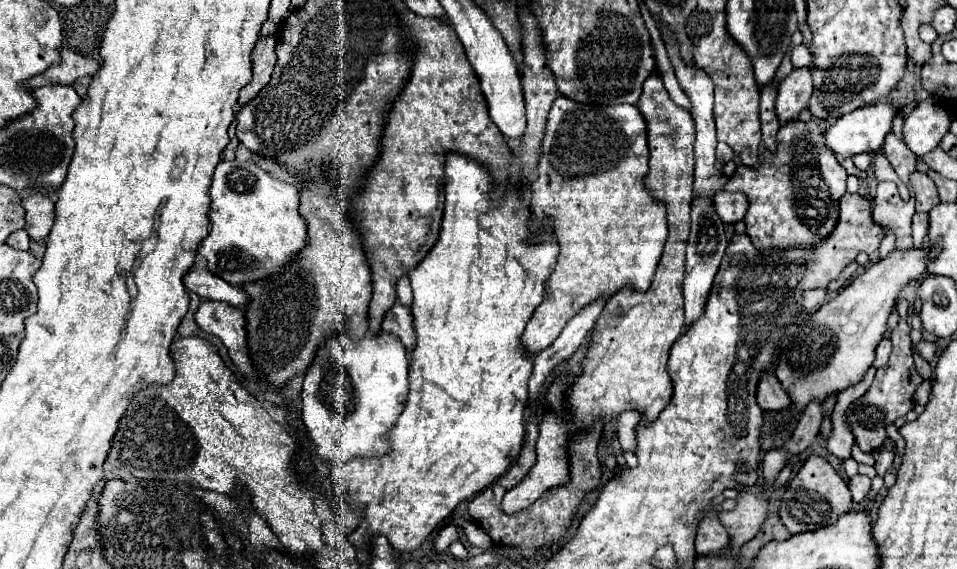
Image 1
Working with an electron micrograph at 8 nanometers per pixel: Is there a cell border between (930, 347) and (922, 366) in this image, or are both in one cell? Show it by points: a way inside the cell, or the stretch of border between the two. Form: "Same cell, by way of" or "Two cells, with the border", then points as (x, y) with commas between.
Two cells, with the border (914, 346), (914, 350), (916, 350), (916, 353), (922, 356), (922, 358), (924, 358), (926, 362), (930, 363)

